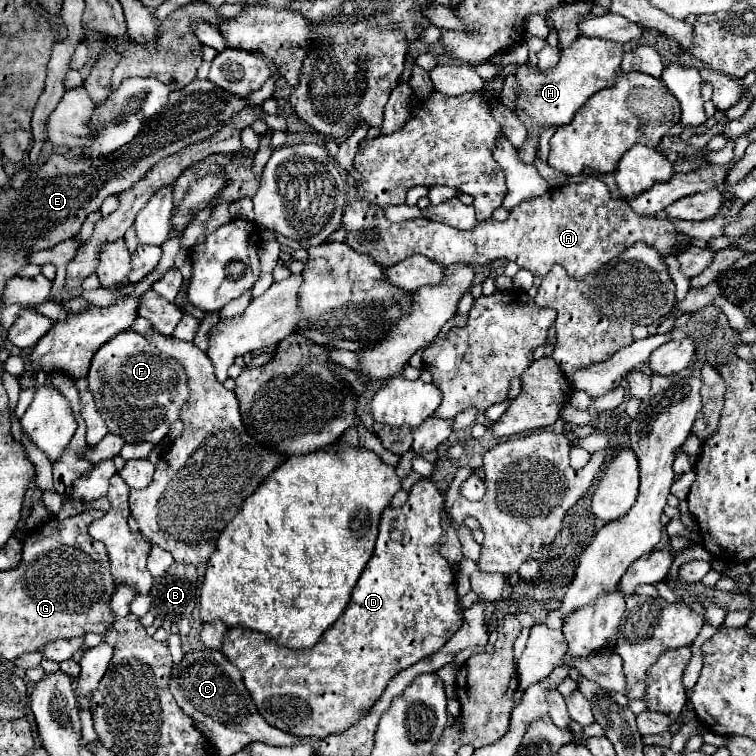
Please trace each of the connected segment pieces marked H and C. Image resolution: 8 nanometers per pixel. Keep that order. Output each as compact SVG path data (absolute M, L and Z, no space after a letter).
M579 35L571 47L561 51L561 61L555 67L547 69L545 73L541 73L539 67L529 67L527 63L523 63L515 69L515 79L517 79L515 109L525 111L535 125L535 129L531 133L527 133L527 139L525 139L523 147L519 149L521 163L535 161L539 137L547 127L559 129L563 125L569 125L573 121L577 109L593 93L613 87L621 57L623 57L623 45L615 45L613 41L605 41L605 39L589 39L585 35Z
M199 649L199 651L187 651L181 659L181 663L175 667L171 675L171 693L177 701L177 705L193 717L197 723L203 723L209 733L211 741L217 749L243 749L249 743L267 743L267 745L297 745L297 743L309 743L307 739L297 739L295 735L283 733L275 727L271 727L253 705L249 691L243 685L239 669L229 663L219 649Z

